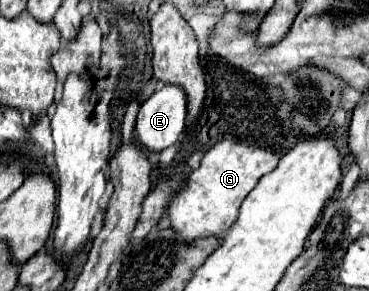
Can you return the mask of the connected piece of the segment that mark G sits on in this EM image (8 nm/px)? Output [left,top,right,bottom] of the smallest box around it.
[167,140,281,240]

